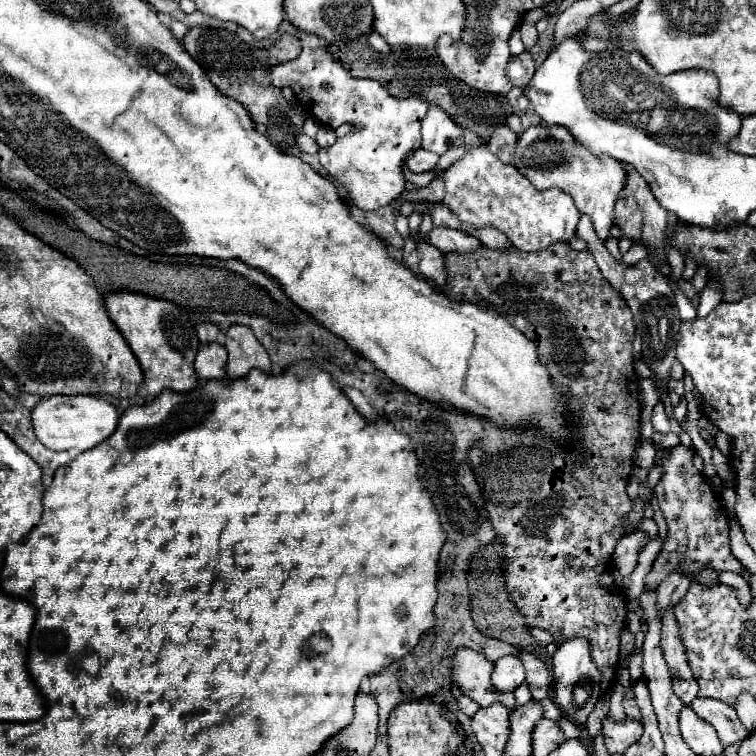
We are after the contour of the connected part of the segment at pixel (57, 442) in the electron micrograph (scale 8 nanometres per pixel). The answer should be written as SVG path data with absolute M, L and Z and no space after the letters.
M55 395L41 399L31 411L31 423L37 439L51 451L87 451L105 441L119 423L117 409L101 399L91 395Z

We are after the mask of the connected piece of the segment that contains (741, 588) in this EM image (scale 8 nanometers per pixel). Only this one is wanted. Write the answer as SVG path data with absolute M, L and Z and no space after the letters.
M726 571L719 575L719 582L732 587L736 591L739 602L743 607L749 606L752 599L750 589L740 575Z

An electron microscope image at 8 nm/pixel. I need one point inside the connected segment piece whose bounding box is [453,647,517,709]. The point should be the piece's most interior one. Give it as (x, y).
(472, 671)

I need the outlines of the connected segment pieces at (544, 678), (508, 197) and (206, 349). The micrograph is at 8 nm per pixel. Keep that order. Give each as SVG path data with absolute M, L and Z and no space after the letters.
M523 651L519 657L525 665L525 671L527 671L527 681L525 683L529 685L533 699L539 699L539 701L547 699L551 695L553 679L551 679L551 673L545 667L545 663L537 655L527 653L527 651Z
M487 145L473 147L467 155L457 161L453 167L443 171L429 187L415 189L415 195L403 191L391 206L395 213L401 205L410 199L414 202L435 201L447 205L461 221L467 221L475 227L495 227L507 235L513 247L519 251L541 251L557 241L569 241L579 223L579 211L573 199L559 189L535 189L513 165L499 163L491 155Z
M219 343L201 345L195 355L195 373L201 379L223 379L227 365L227 351Z

